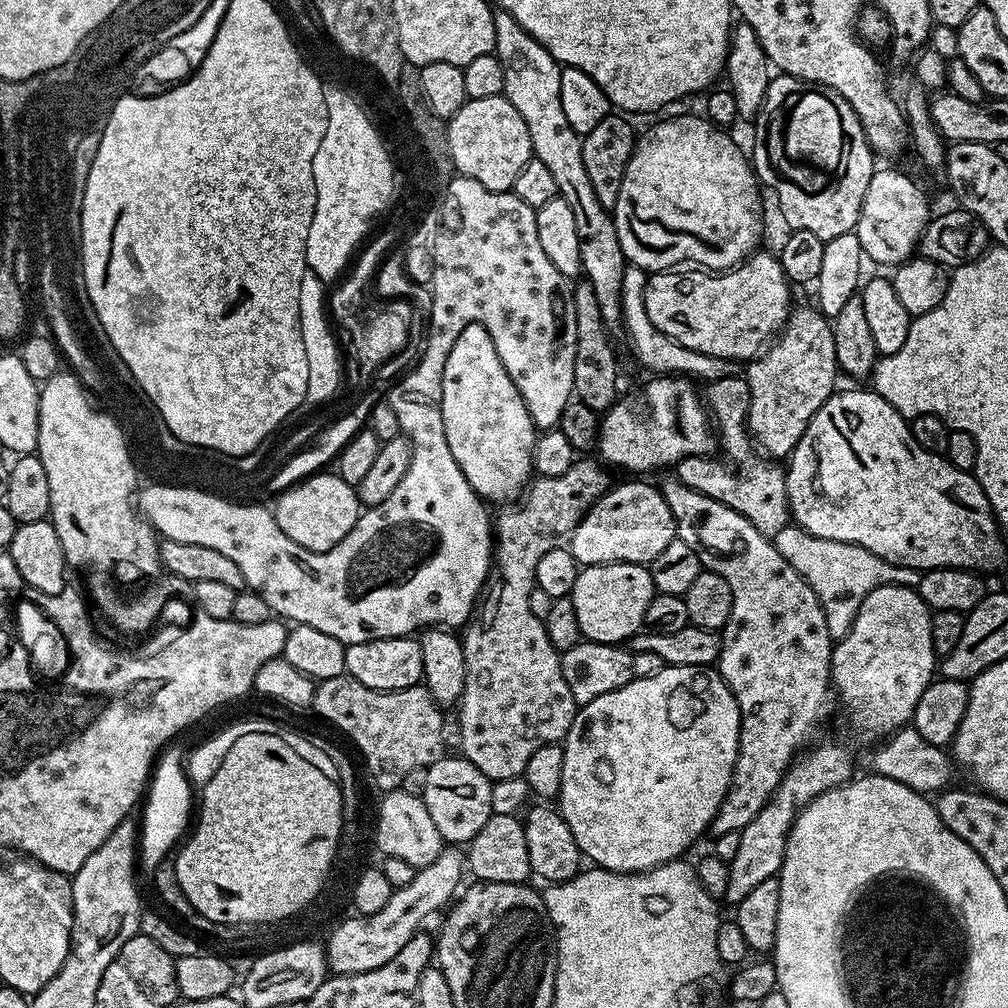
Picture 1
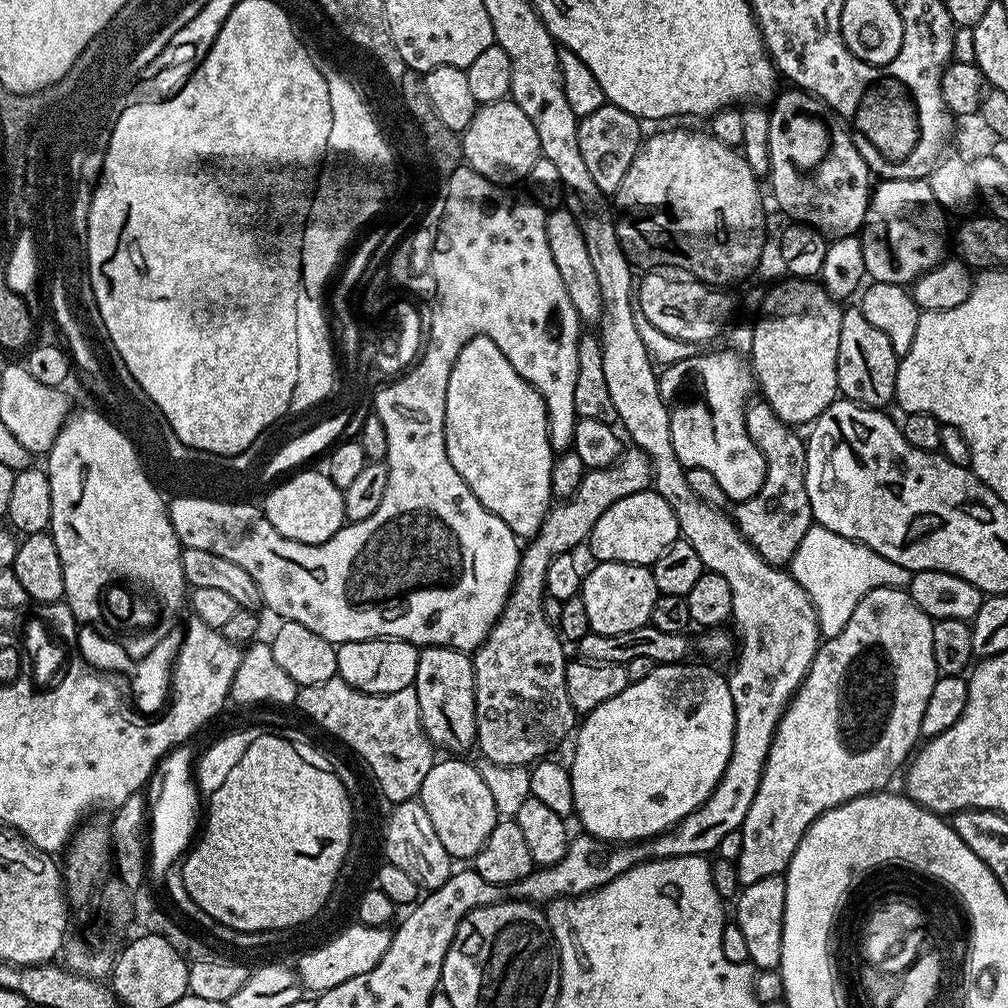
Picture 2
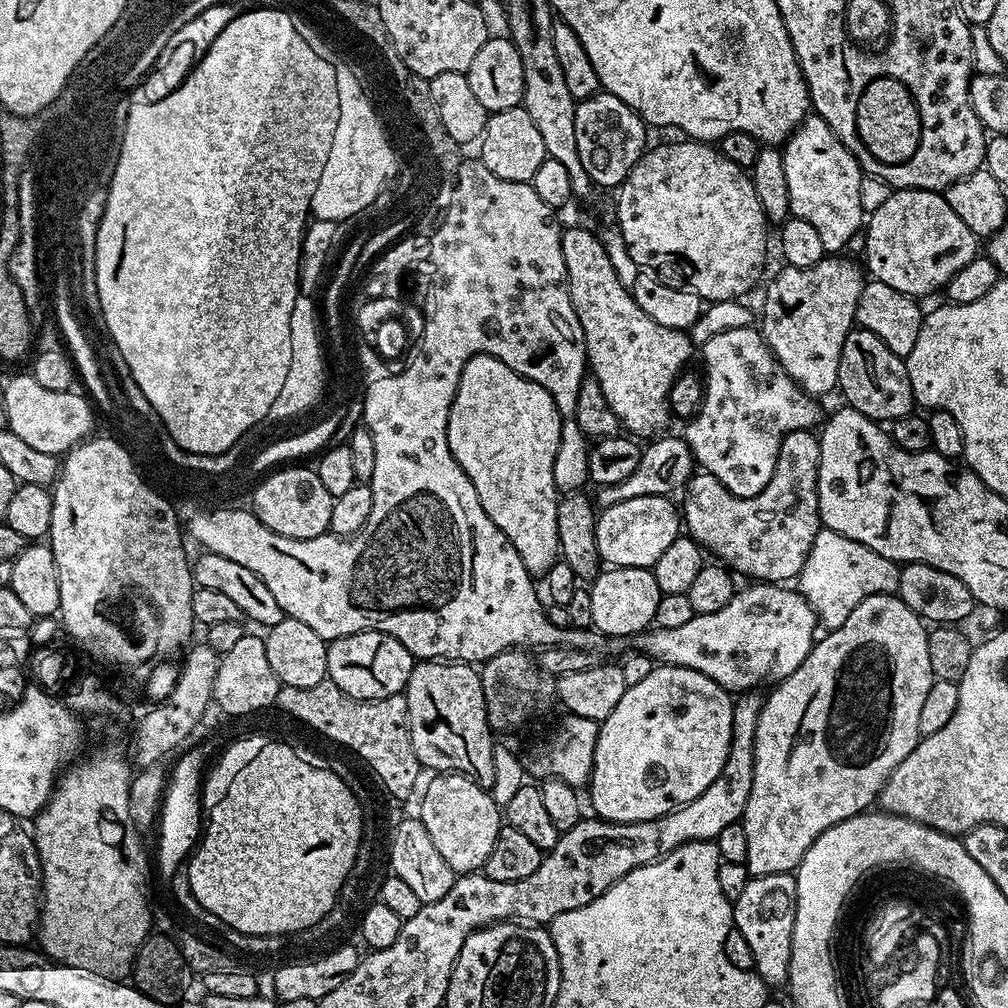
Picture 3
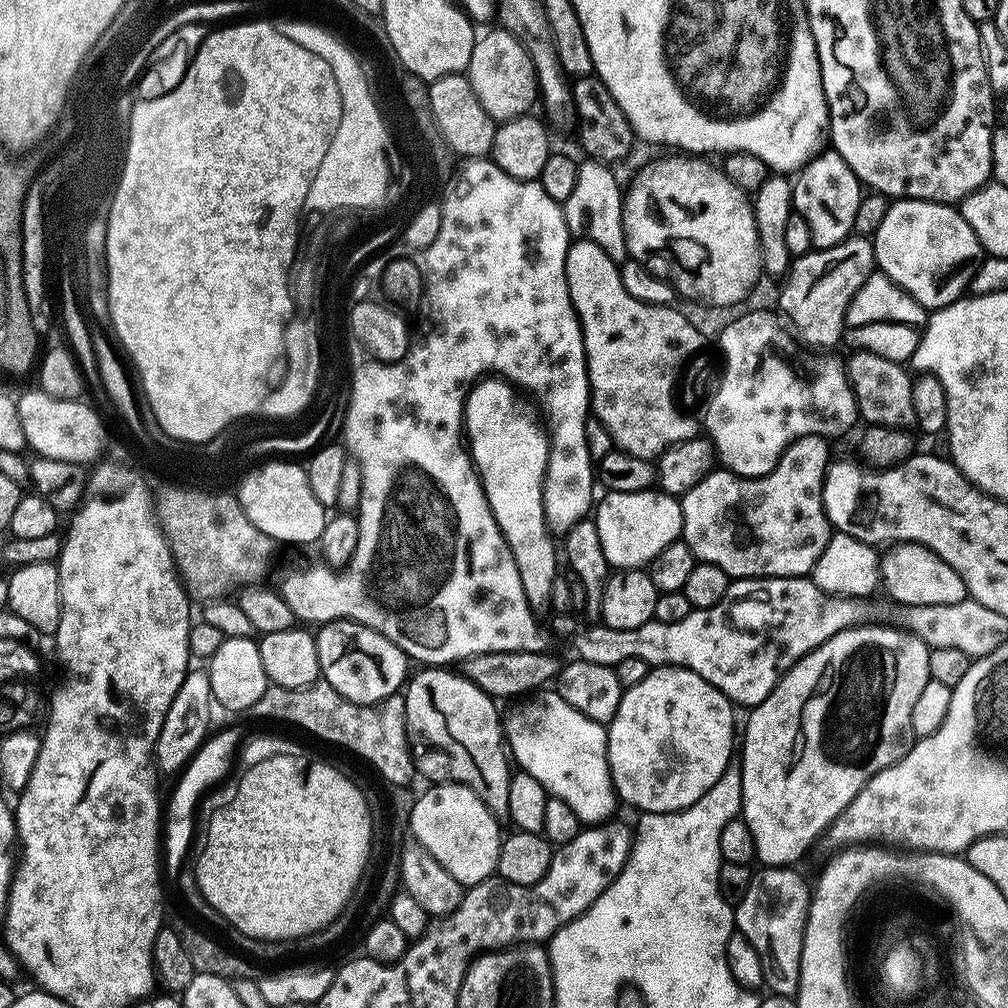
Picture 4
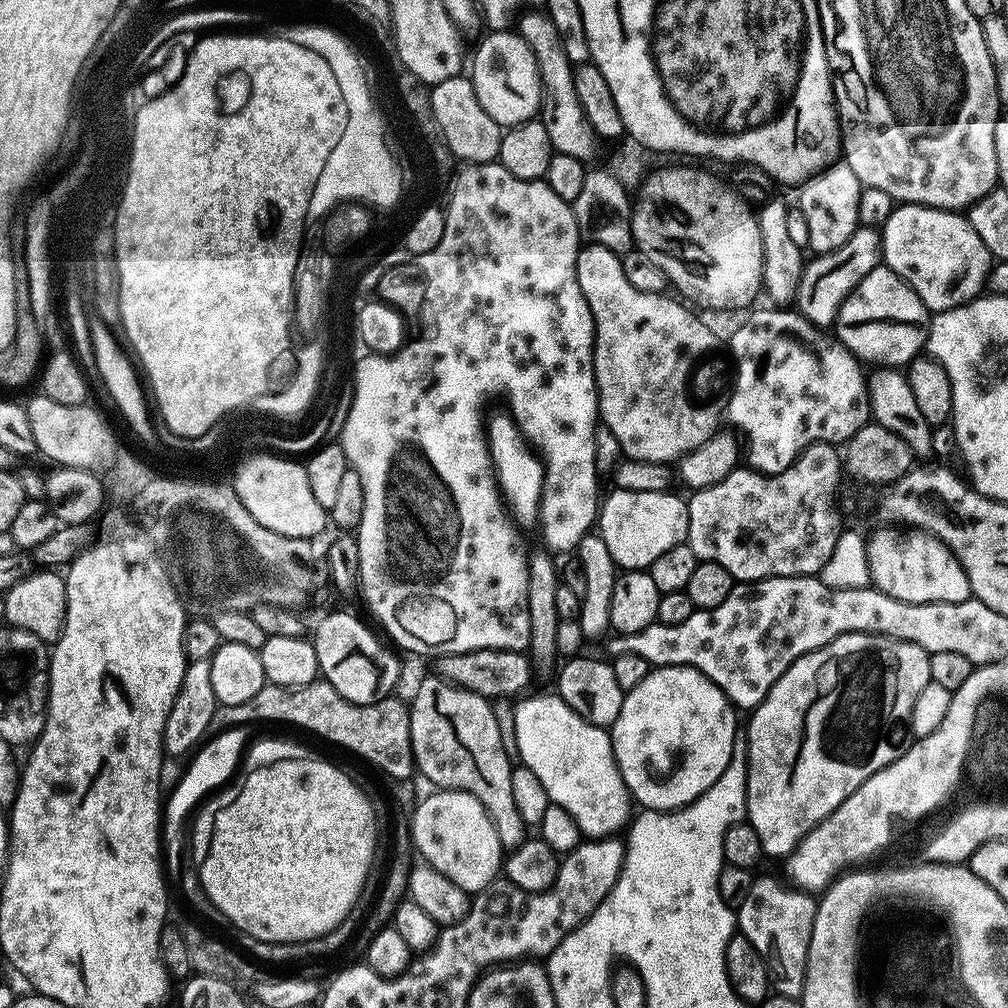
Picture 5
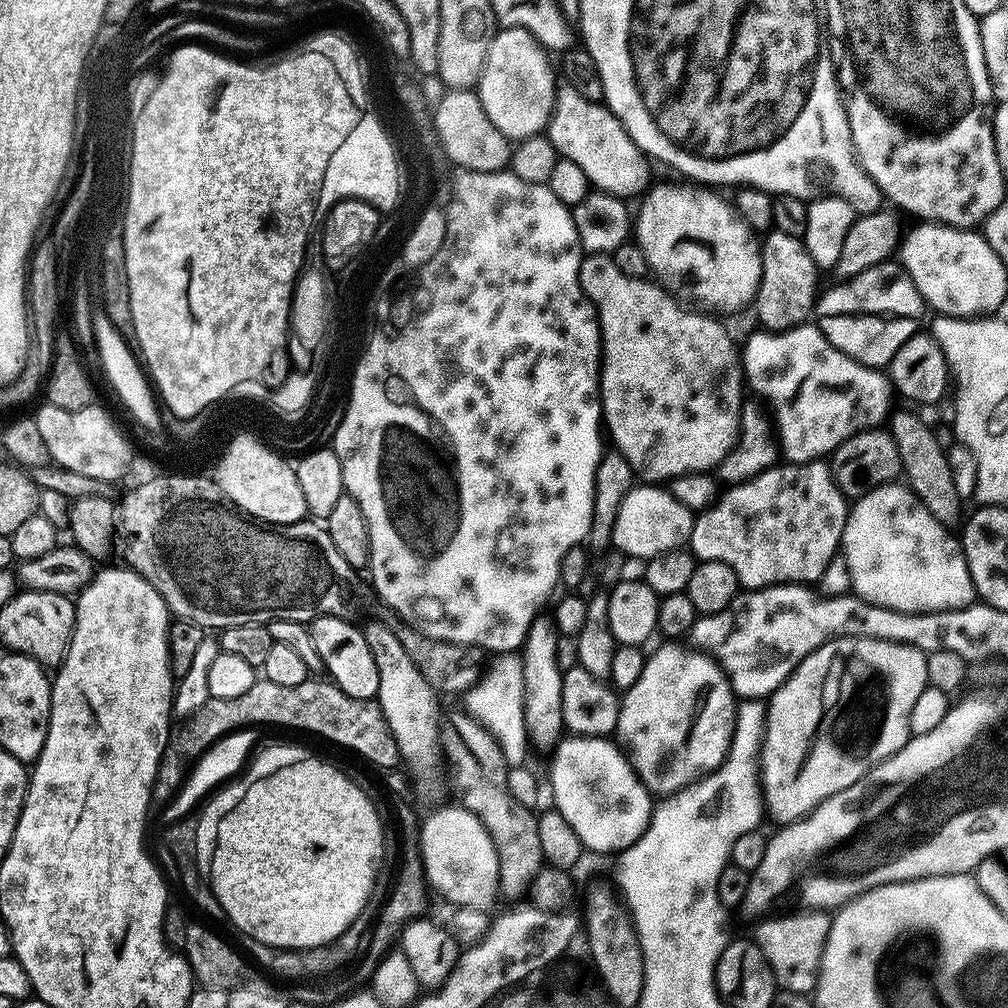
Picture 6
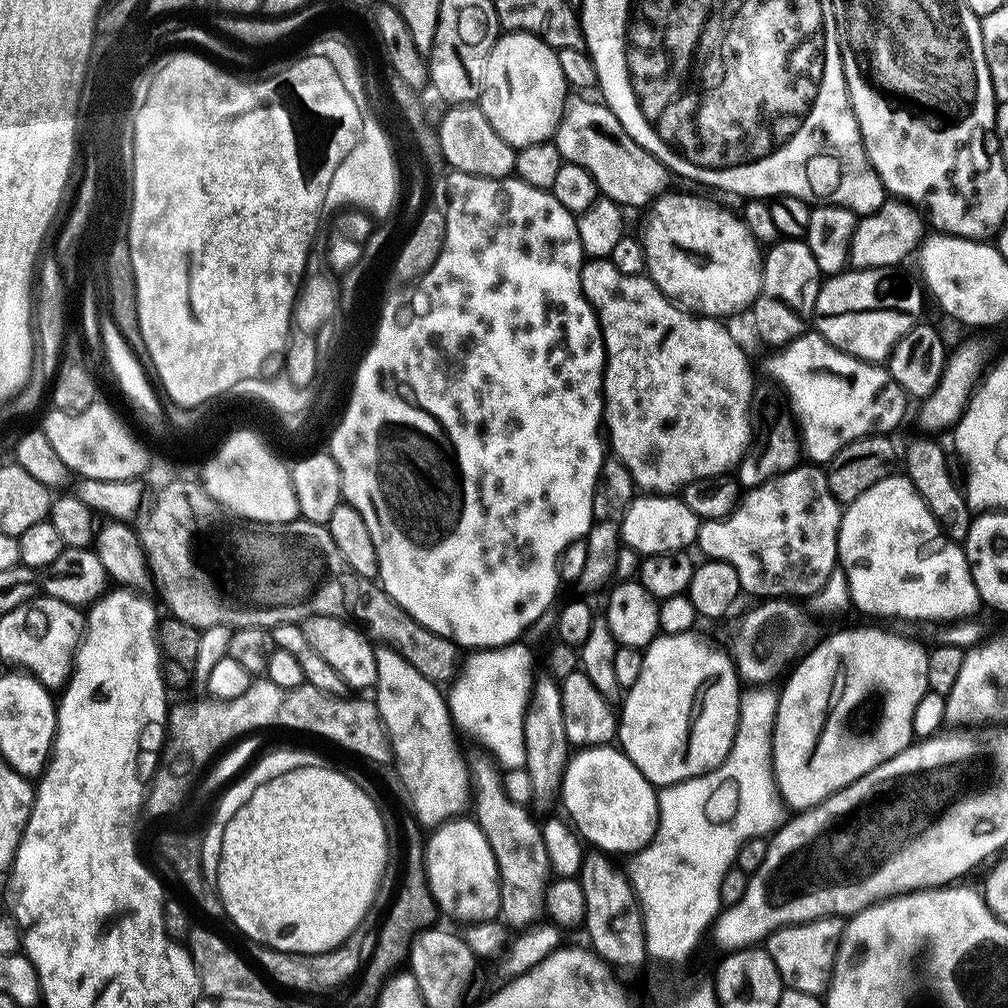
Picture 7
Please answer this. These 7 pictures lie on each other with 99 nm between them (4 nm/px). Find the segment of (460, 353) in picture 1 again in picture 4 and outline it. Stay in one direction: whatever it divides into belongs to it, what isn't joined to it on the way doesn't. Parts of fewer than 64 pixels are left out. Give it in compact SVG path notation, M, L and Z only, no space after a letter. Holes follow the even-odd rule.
M484 378L472 385L467 400L464 401L464 423L463 431L466 433L466 447L472 457L472 463L477 472L480 474L480 485L484 488L484 493L488 499L488 505L492 511L492 517L498 522L500 532L504 536L504 541L510 546L510 550L514 554L514 562L518 566L518 578L522 578L522 590L526 590L526 602L532 607L532 611L537 614L546 613L552 606L552 591L554 590L554 582L558 575L556 569L556 556L558 560L558 544L554 539L553 533L548 526L548 517L544 515L544 478L548 471L548 449L550 447L550 436L546 431L545 425L536 421L536 416L532 413L532 408L524 400L516 397L517 389L513 387L509 381L503 378Z

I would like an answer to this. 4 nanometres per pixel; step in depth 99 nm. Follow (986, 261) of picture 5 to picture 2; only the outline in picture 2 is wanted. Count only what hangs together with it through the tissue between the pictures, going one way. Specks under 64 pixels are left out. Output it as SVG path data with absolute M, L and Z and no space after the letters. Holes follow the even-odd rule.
M927 179L880 180L877 185L871 193L864 226L859 233L865 270L875 282L908 286L945 259L946 212L934 198L934 190L930 190Z

